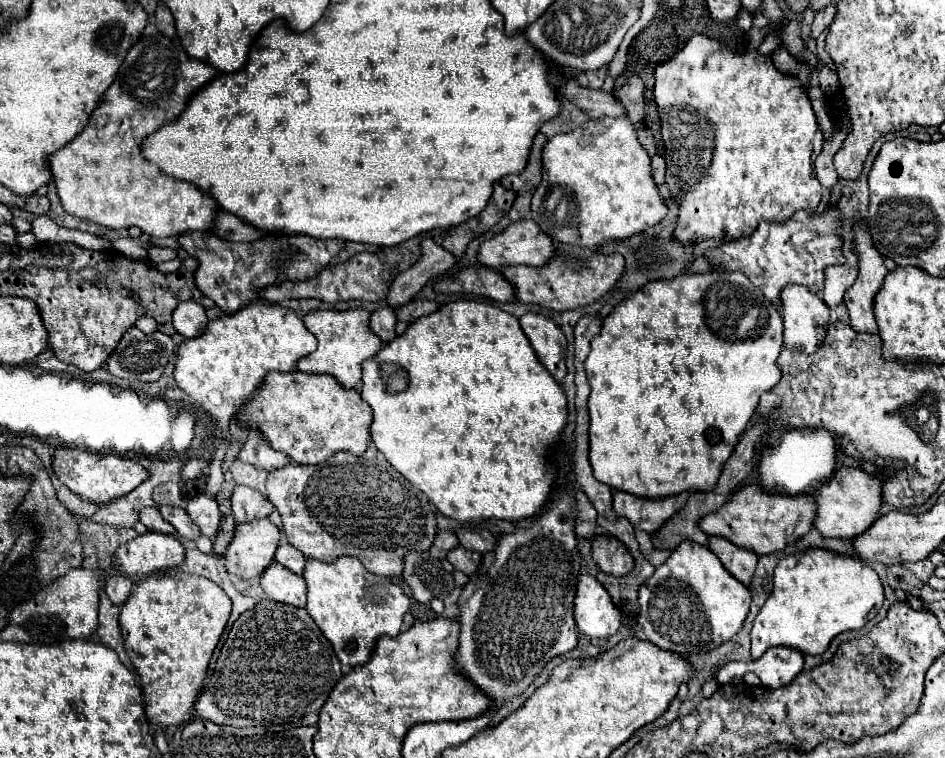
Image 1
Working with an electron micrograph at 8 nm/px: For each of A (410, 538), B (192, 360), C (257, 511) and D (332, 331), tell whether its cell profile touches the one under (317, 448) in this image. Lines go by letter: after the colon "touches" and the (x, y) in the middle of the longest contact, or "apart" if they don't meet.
A: touches (327, 459)
B: touches (260, 384)
C: apart
D: touches (327, 374)

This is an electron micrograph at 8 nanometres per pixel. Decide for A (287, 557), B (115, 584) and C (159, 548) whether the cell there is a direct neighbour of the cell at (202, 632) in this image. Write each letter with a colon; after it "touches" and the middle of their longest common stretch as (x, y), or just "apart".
A: apart
B: touches (129, 595)
C: touches (159, 573)

